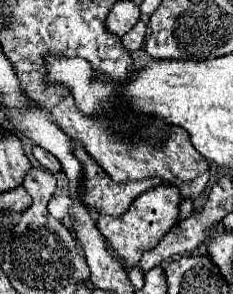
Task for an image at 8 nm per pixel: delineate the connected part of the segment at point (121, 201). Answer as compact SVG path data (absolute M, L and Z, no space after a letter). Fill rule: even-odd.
M75 145L75 155L79 157L83 165L83 175L85 175L85 193L83 201L87 207L99 209L103 215L113 215L119 217L125 209L129 209L131 201L141 195L143 191L161 185L161 179L143 179L135 183L117 183L101 171L99 163L89 159L89 153L85 147Z

